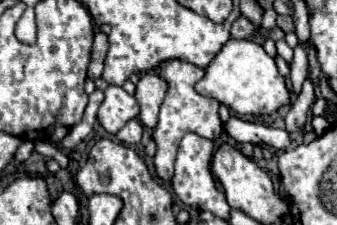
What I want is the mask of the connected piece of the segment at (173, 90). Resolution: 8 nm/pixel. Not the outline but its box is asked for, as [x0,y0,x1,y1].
[152,61,224,181]

